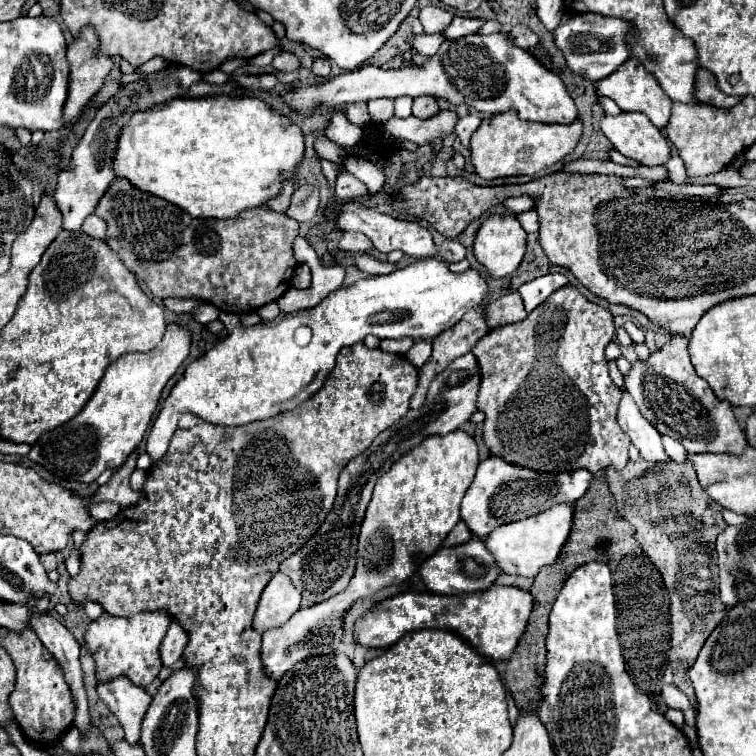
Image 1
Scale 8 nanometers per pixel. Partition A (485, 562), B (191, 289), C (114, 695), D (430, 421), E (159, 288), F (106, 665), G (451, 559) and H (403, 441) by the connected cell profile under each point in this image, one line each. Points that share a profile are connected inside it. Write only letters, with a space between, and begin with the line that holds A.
A G
B E
C
D H
F

